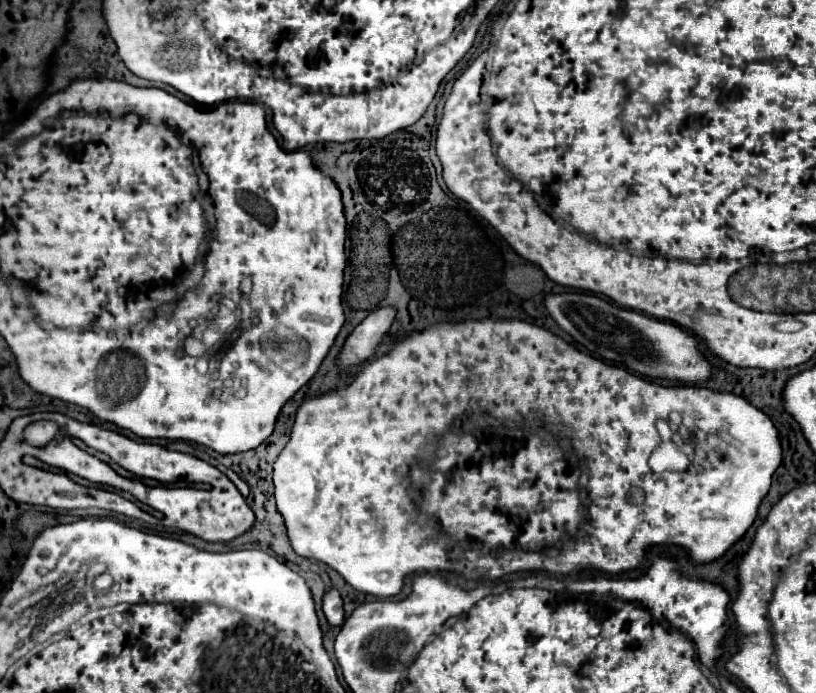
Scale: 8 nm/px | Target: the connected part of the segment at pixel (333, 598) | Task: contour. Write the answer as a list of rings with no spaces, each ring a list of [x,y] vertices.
[[[330,589],[330,591],[324,595],[324,605],[322,605],[322,609],[324,609],[324,615],[326,615],[326,619],[328,619],[328,623],[330,623],[332,627],[344,625],[346,615],[344,615],[344,607],[342,607],[342,597],[340,597],[340,593],[338,593],[336,589]]]

